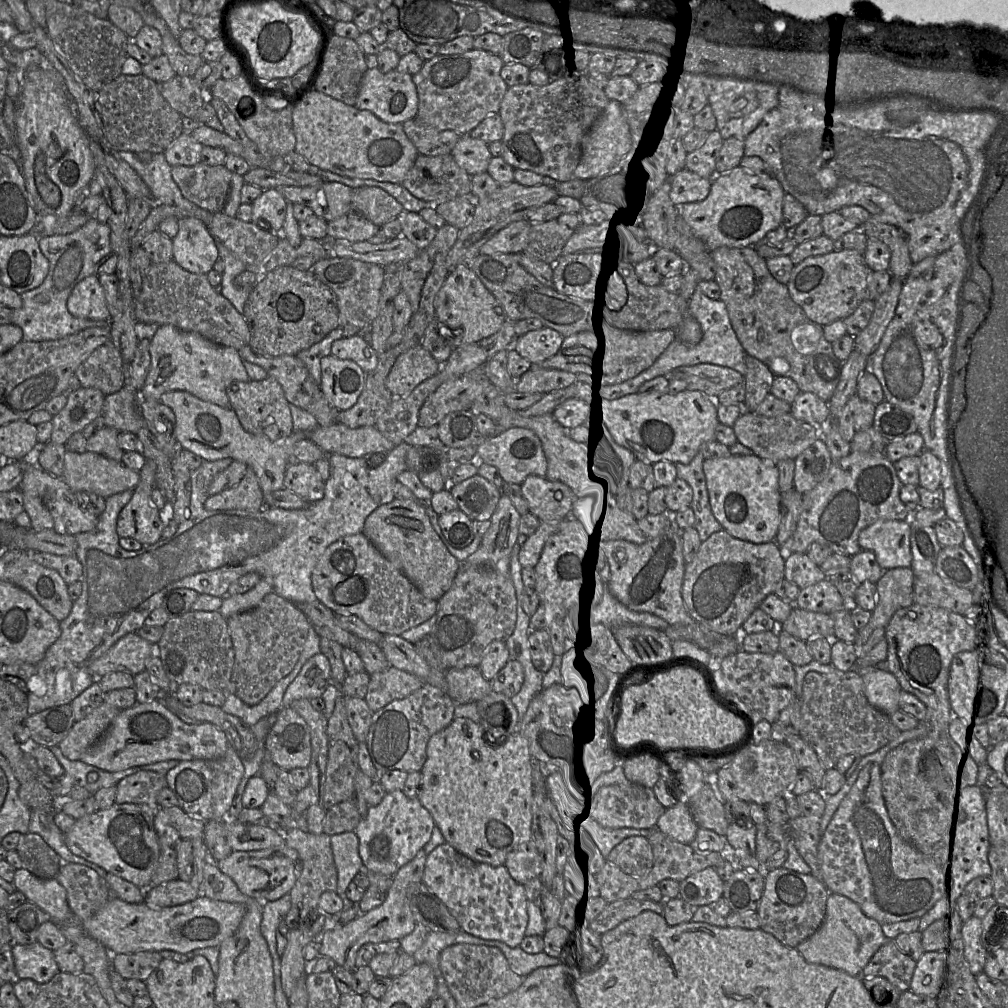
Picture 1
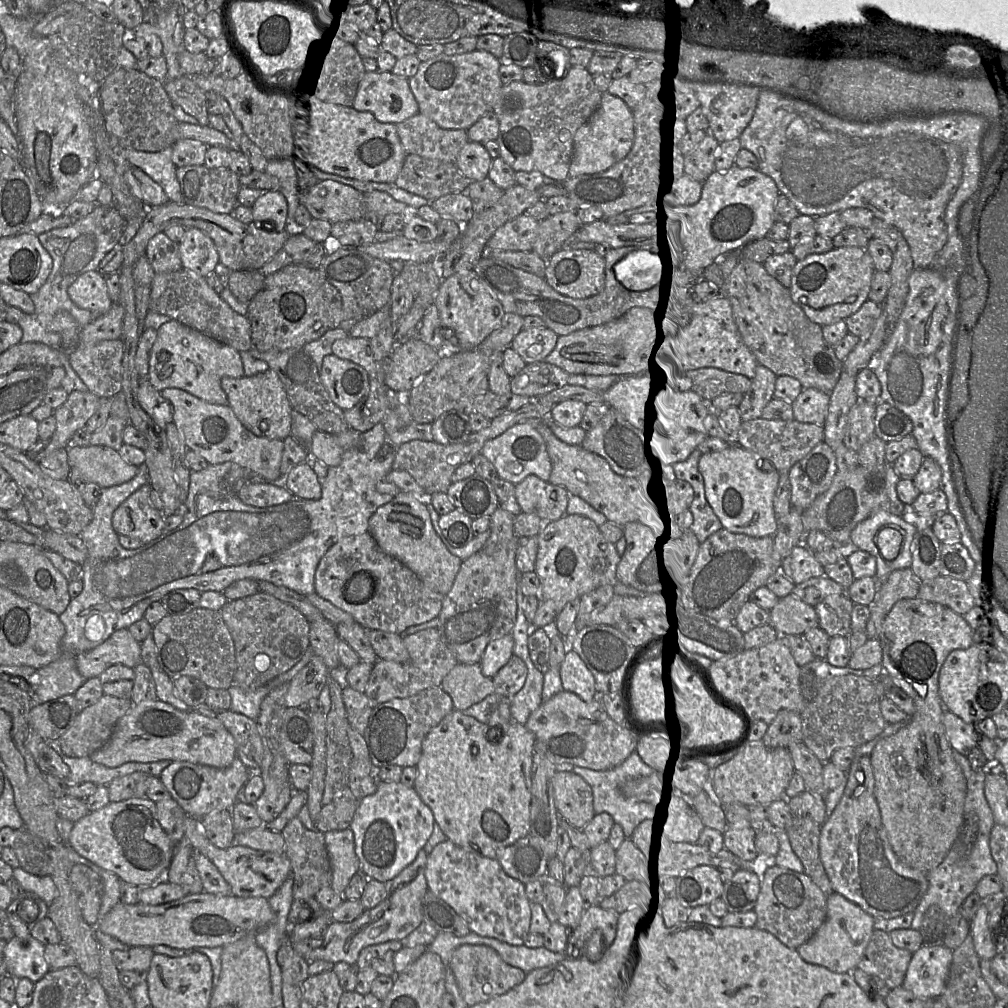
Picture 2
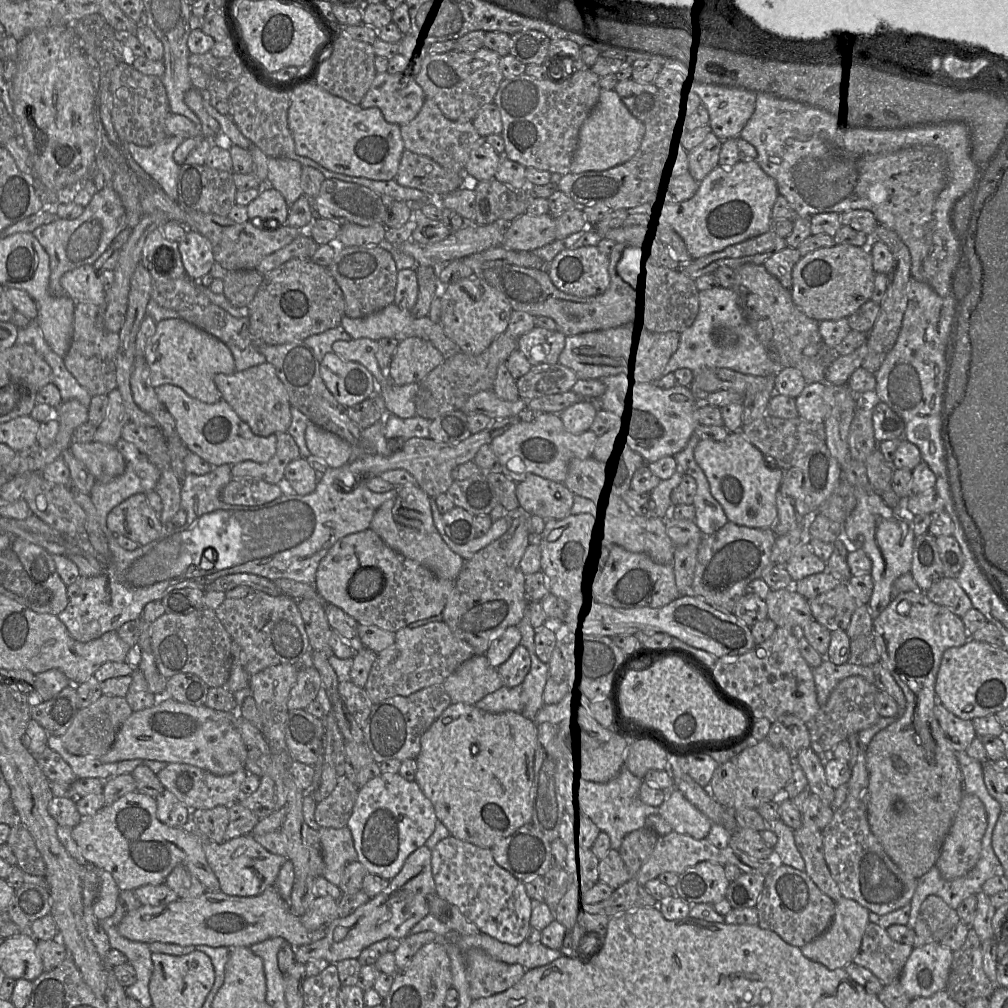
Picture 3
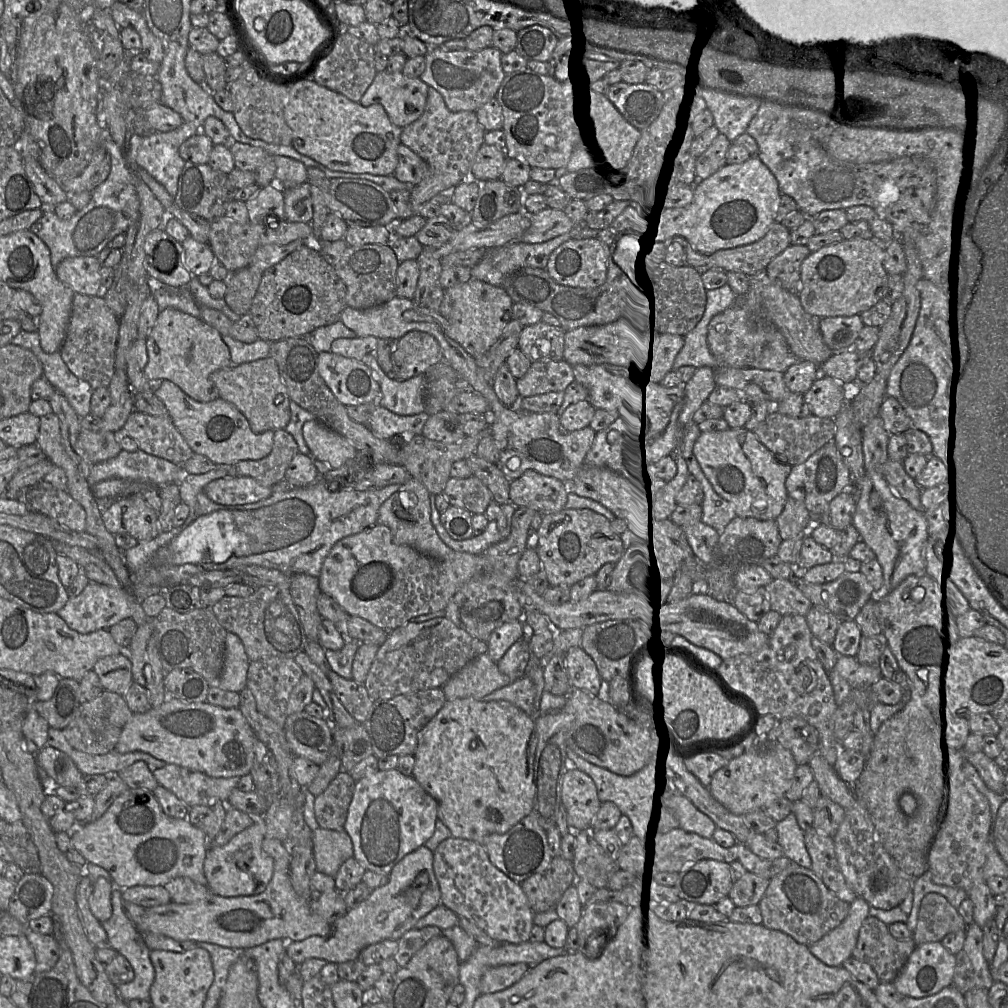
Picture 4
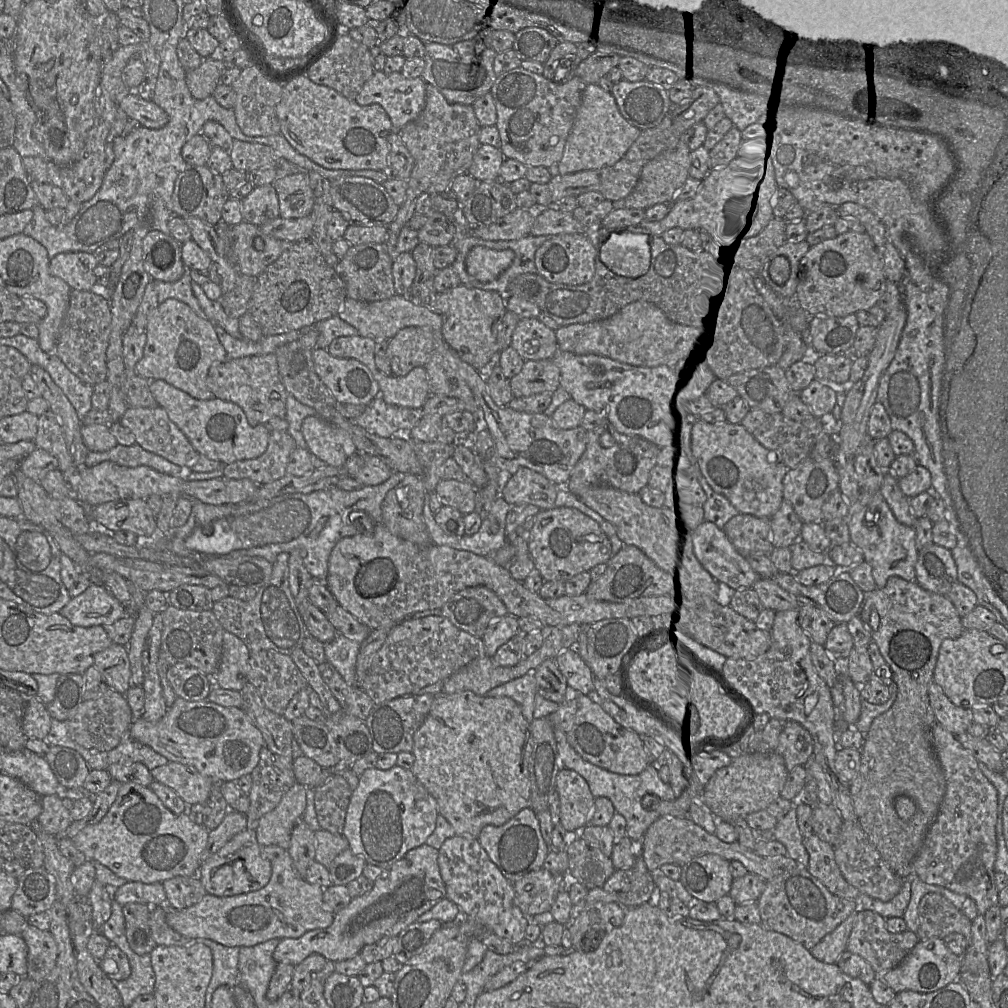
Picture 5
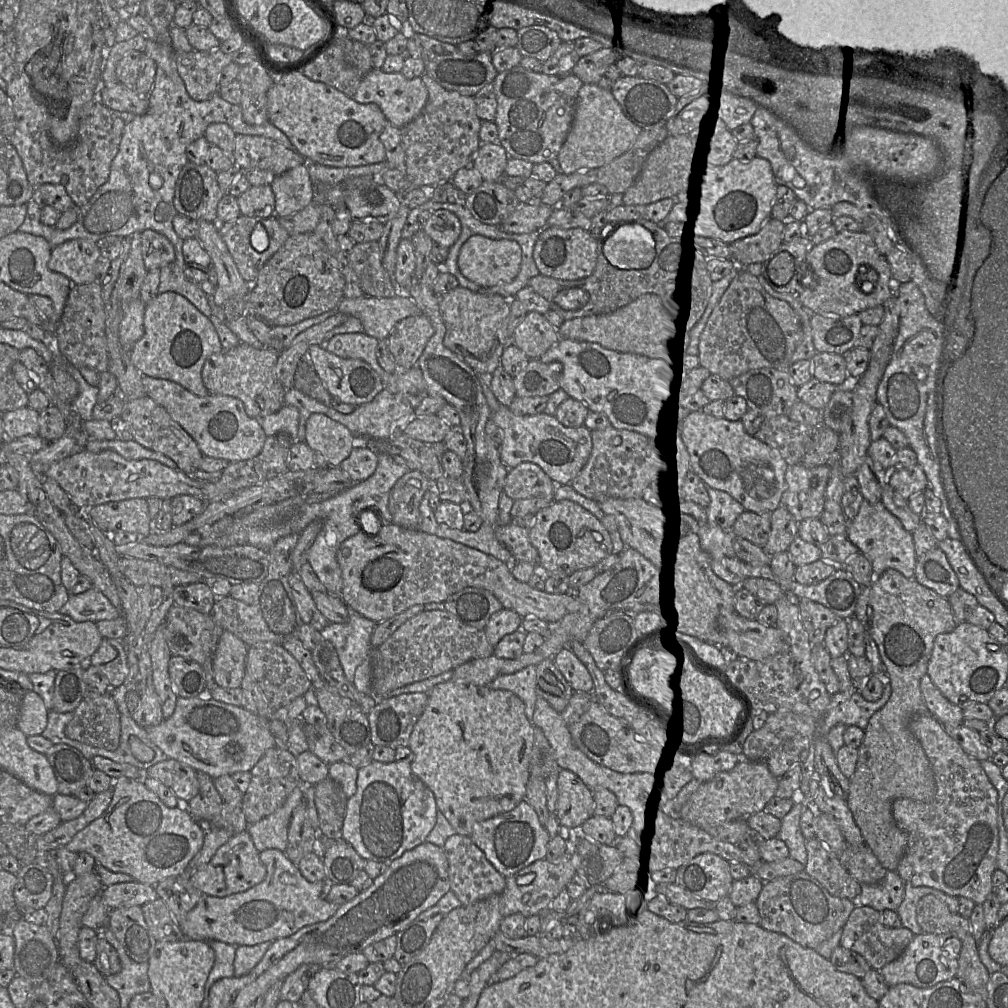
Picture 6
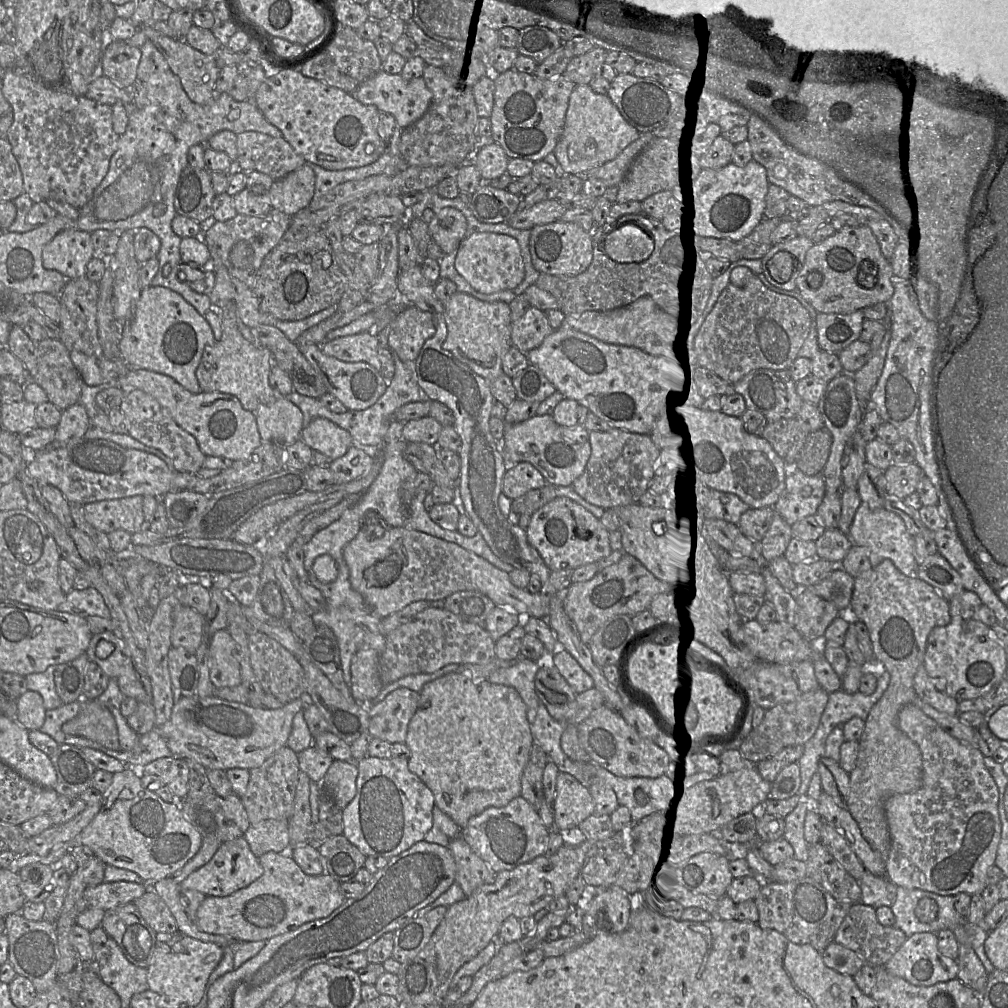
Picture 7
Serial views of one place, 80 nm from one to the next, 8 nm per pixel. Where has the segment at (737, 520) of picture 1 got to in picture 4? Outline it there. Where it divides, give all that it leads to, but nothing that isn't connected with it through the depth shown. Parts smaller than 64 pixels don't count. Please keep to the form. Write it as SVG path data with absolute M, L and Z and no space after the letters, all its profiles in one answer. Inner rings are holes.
M744 428L701 432L694 456L714 491L730 502L738 517L775 520L788 499L785 480L791 466L781 463L756 435Z

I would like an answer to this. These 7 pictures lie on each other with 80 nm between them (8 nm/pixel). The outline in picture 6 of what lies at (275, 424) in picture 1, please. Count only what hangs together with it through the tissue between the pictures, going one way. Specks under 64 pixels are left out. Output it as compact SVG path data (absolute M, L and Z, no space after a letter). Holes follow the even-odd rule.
M246 343L209 356L202 368L202 380L209 394L233 396L240 399L249 417L261 420L285 405L286 390L275 376L279 352L269 348L255 348Z

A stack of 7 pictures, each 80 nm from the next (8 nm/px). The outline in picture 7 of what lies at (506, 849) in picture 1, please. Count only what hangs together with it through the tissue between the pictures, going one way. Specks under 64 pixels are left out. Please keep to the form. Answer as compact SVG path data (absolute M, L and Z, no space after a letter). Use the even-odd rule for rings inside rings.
M453 672L426 683L419 694L420 699L418 707L409 722L405 740L405 745L411 752L411 756L408 759L408 769L416 774L432 791L435 805L462 829L466 826L471 817L480 814L485 809L489 807L506 806L512 799L520 796L521 777L529 759L534 739L531 732L531 724L527 719L527 706L517 690L506 685L493 684L489 680L474 681L472 678L462 673Z

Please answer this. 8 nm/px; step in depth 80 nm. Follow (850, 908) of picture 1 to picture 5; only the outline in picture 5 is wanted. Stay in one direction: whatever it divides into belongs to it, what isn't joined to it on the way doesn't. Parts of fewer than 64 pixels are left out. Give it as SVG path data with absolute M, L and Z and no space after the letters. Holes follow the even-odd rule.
M857 911L850 914L832 932L810 949L810 953L821 962L836 964L840 955L847 949L847 942L854 926L856 915Z

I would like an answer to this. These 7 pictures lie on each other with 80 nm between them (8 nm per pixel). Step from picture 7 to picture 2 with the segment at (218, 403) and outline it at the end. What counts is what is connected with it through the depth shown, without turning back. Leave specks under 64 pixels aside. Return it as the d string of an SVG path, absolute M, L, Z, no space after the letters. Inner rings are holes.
M166 388L161 391L161 395L172 405L173 422L189 450L203 457L209 464L227 461L236 464L225 477L225 487L230 487L242 479L244 469L250 469L266 482L275 483L281 480L283 440L257 437L244 427L228 404L210 404L179 388Z

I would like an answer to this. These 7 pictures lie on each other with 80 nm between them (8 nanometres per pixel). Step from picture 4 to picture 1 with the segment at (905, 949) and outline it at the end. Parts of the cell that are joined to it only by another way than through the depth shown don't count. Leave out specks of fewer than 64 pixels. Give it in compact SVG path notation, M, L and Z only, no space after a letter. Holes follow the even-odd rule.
M893 940L885 942L862 970L861 979L880 976L901 992L909 990L916 961L903 953Z

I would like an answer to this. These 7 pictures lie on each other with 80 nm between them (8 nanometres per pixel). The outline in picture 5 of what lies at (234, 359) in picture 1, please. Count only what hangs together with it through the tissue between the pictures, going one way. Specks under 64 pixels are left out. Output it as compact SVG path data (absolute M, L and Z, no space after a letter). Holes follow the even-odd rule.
M170 298L150 314L145 333L143 357L135 367L138 375L147 380L164 380L196 399L215 397L206 384L206 376L214 363L228 358L210 320L199 317L187 304Z

